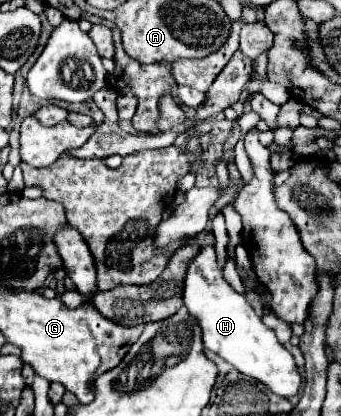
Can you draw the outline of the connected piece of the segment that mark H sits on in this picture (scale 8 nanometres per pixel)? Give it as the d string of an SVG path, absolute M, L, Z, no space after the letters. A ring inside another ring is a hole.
M208 245L190 259L186 267L182 299L190 317L196 319L202 329L202 343L206 349L220 355L244 375L262 381L280 397L292 397L298 393L302 379L298 375L294 357L278 343L274 331L262 323L260 315L246 301L246 297L234 291L234 287L222 277L214 247Z

